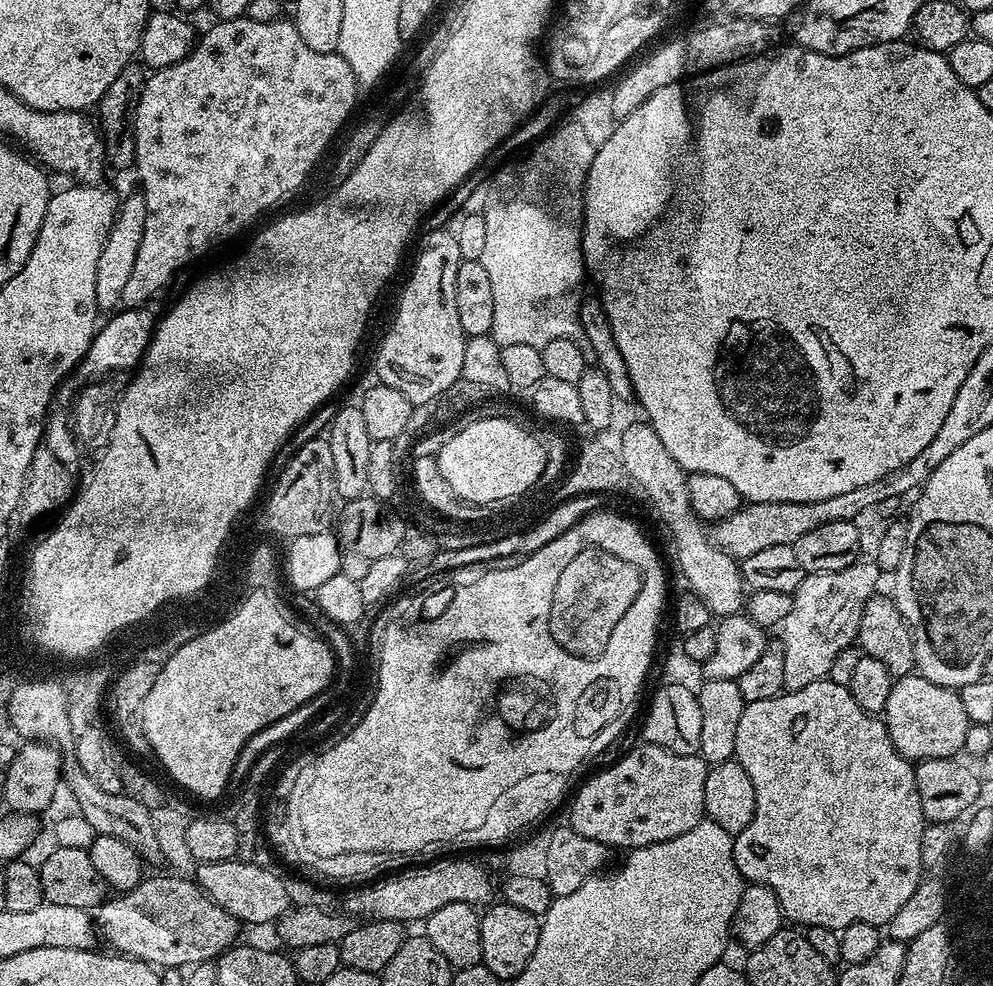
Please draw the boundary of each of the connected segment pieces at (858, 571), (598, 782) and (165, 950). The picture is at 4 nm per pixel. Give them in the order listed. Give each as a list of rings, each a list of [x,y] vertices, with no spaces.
[[[861,558],[846,570],[809,572],[792,593],[792,609],[782,625],[782,643],[786,654],[785,689],[802,690],[810,682],[828,679],[830,666],[842,650],[853,647],[860,635],[862,610],[868,597],[877,591],[876,583],[882,579],[880,568],[871,560]]]
[[[640,742],[637,748],[630,749],[617,764],[602,769],[597,776],[590,777],[580,789],[575,789],[571,797],[570,826],[575,832],[582,834],[582,838],[602,842],[612,850],[645,848],[651,844],[666,842],[670,838],[678,838],[678,834],[694,830],[694,826],[698,826],[705,819],[704,799],[709,767],[708,761],[699,754],[674,754],[662,746]]]
[[[151,876],[134,890],[105,899],[95,909],[94,923],[103,943],[105,940],[112,947],[109,949],[163,970],[207,964],[237,943],[240,921],[215,904],[199,884],[180,876]]]

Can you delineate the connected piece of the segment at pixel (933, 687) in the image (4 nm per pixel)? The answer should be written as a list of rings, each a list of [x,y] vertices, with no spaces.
[[[919,674],[893,679],[882,719],[898,754],[907,760],[919,762],[930,758],[955,757],[964,752],[969,722],[957,689],[943,688]]]

